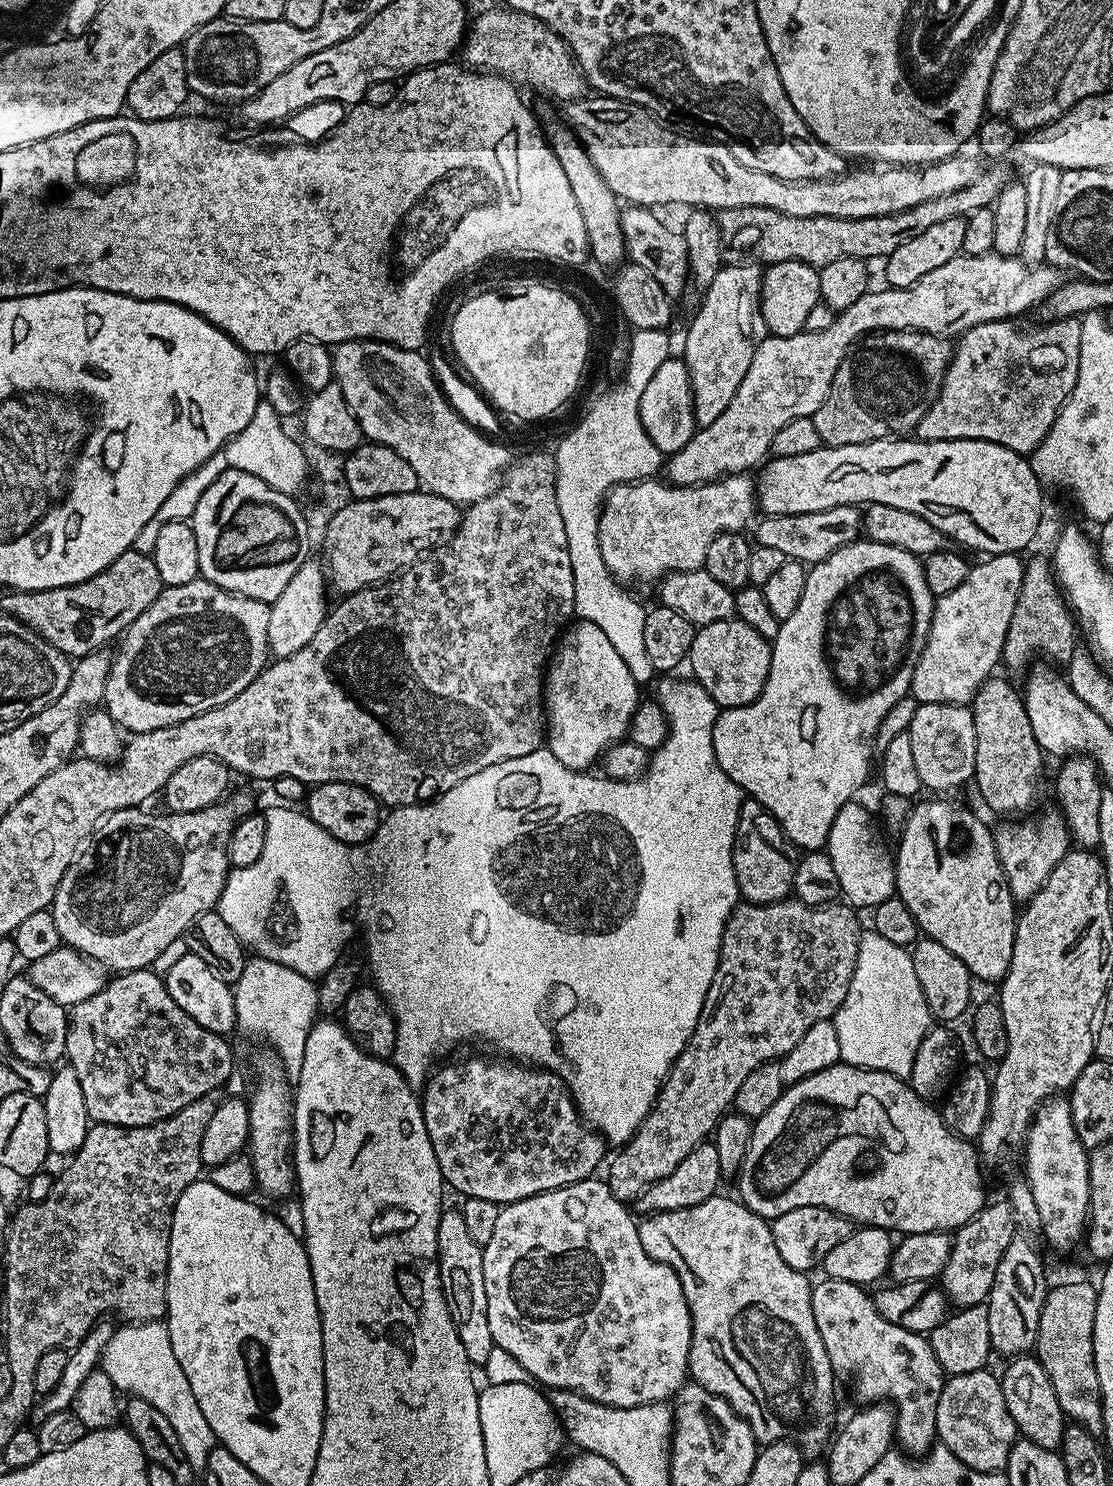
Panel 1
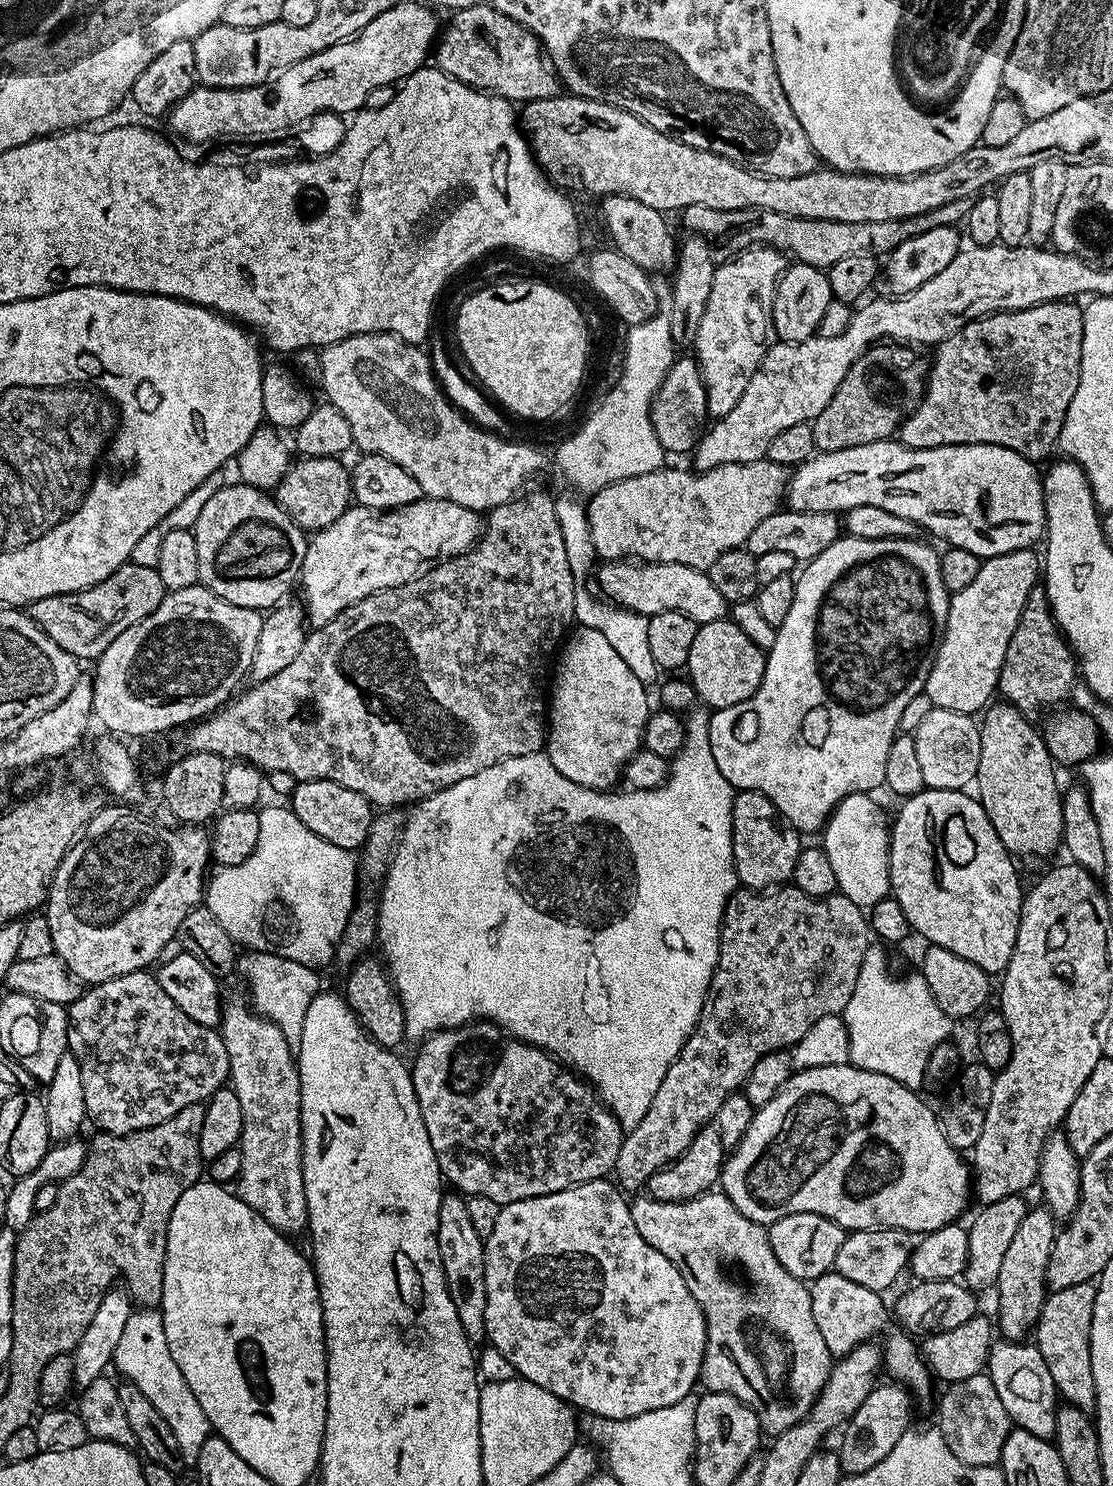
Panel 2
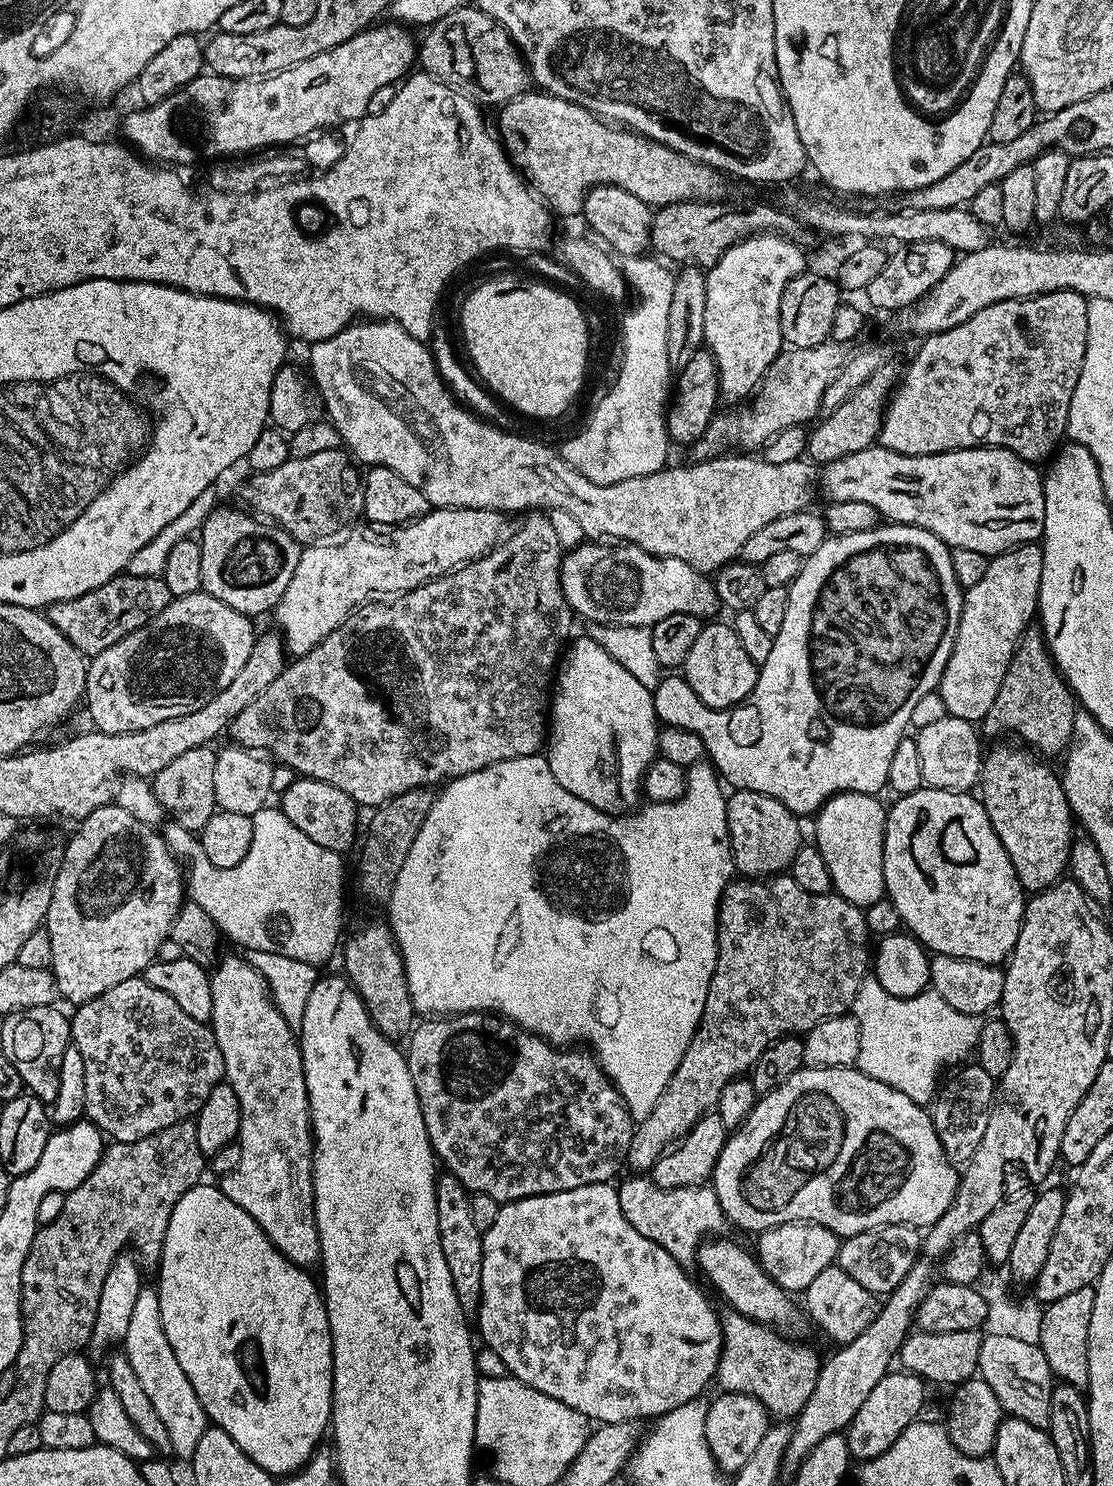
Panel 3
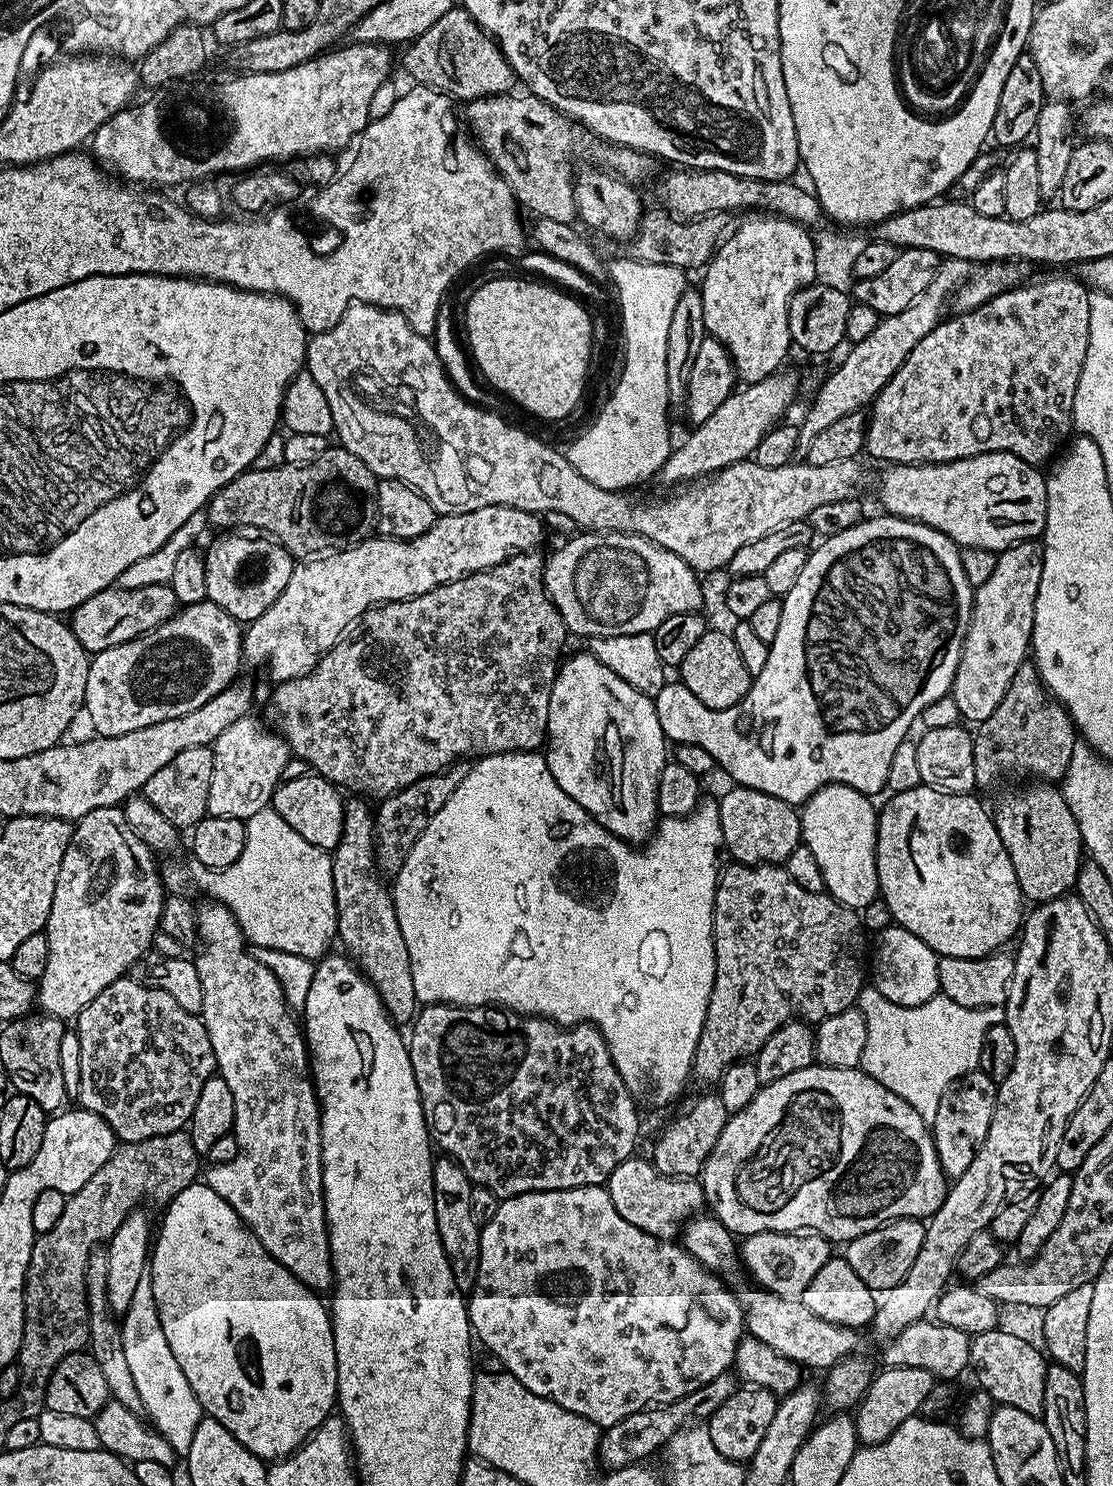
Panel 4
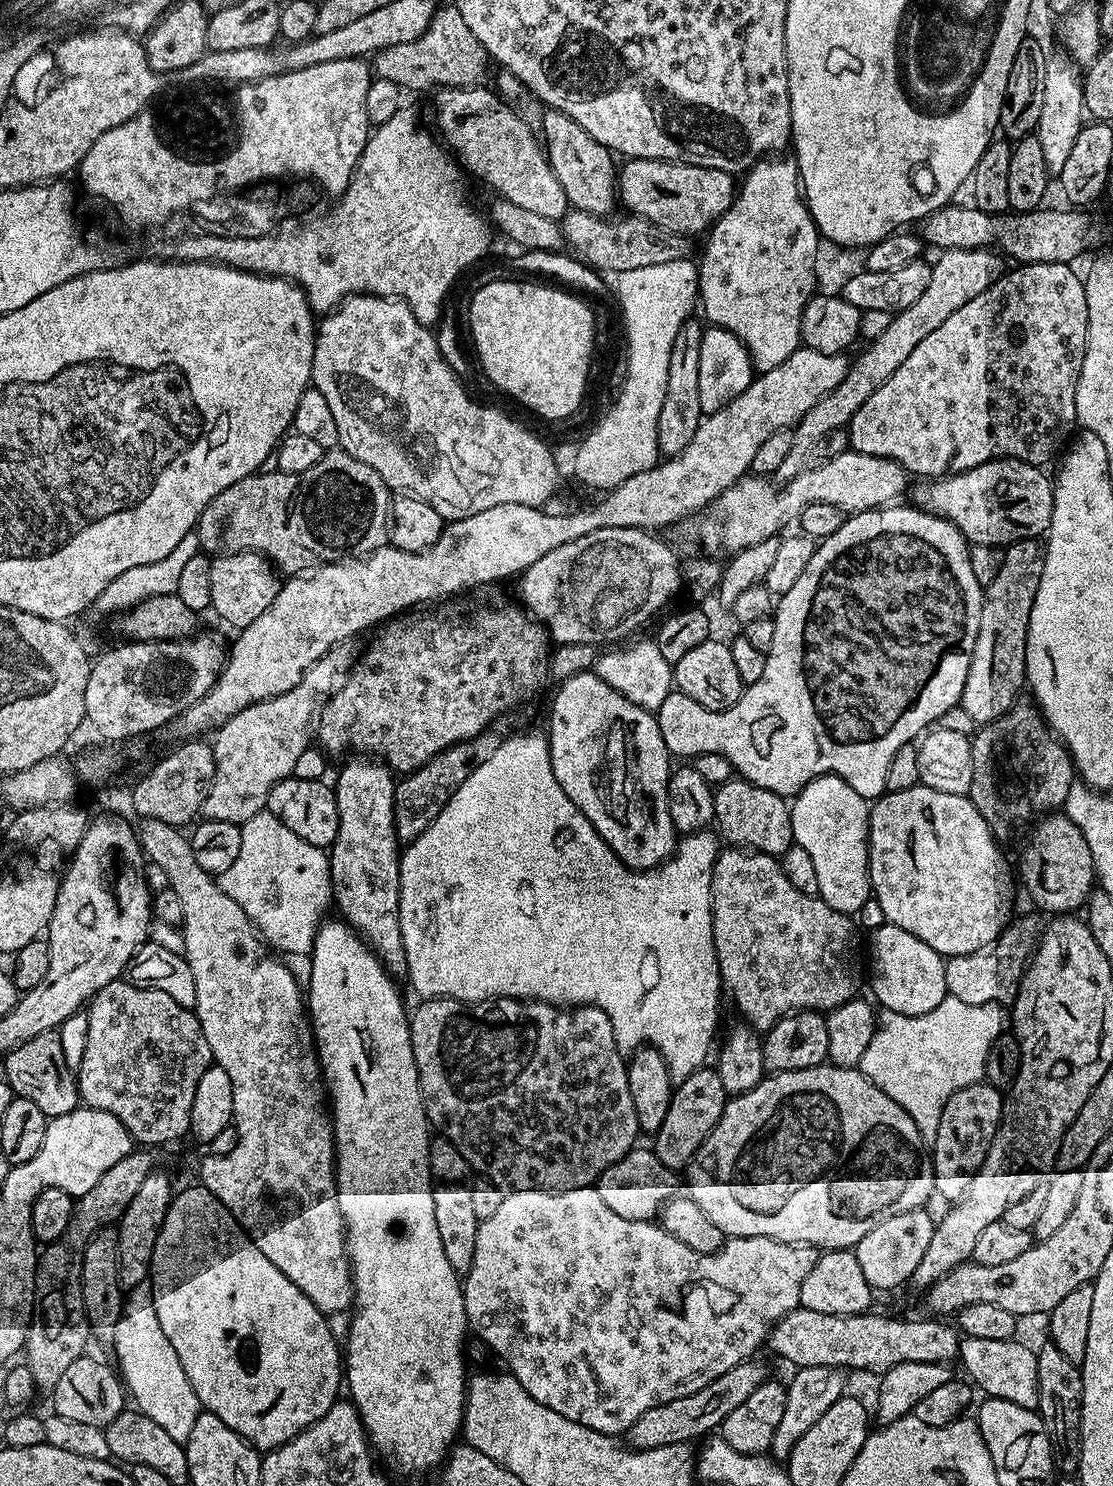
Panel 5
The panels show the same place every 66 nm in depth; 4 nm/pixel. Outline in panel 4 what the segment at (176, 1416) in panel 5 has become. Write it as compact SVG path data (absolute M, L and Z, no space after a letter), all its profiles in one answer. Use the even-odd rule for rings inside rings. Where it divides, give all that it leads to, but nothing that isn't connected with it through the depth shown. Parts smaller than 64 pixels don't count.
M145 1274L134 1289L134 1302L130 1302L127 1312L123 1313L120 1333L126 1350L126 1363L130 1366L130 1374L134 1374L134 1386L138 1386L138 1394L142 1394L147 1419L157 1432L164 1433L166 1442L170 1442L177 1457L187 1457L190 1442L194 1442L194 1430L198 1430L198 1422L202 1419L202 1409L194 1390L190 1390L190 1382L186 1382L186 1374L182 1374L182 1366L178 1366L174 1353L170 1351L166 1334L162 1334L162 1322L158 1318L158 1306L154 1302L151 1275Z

